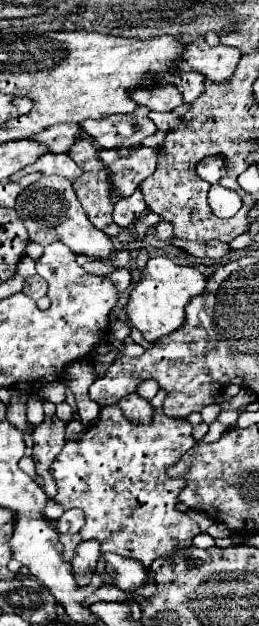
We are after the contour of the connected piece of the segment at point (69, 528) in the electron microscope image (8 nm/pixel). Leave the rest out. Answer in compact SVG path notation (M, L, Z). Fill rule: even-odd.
M69 509L57 521L57 529L59 529L59 533L79 533L83 523L85 523L83 511L81 509Z

